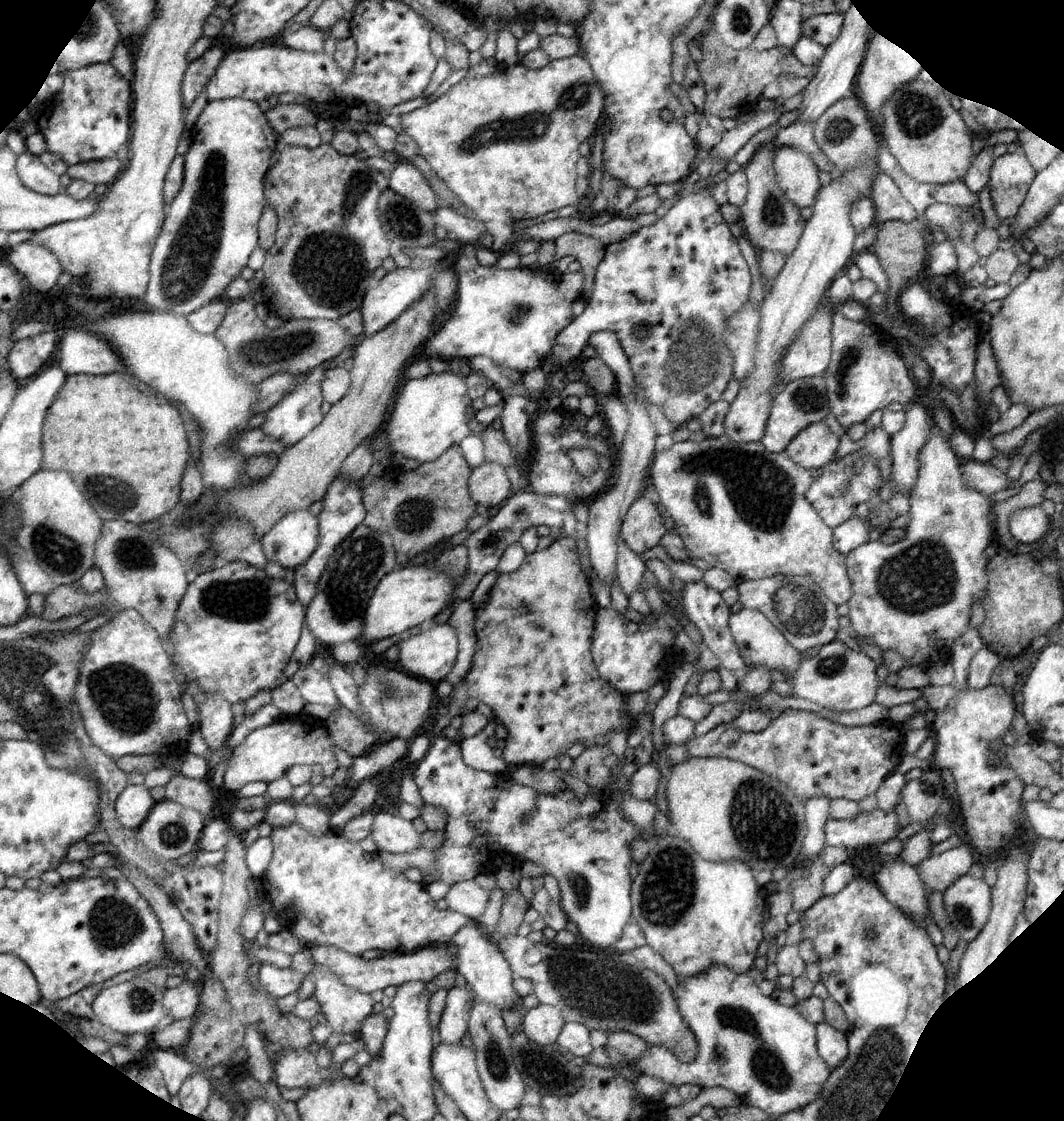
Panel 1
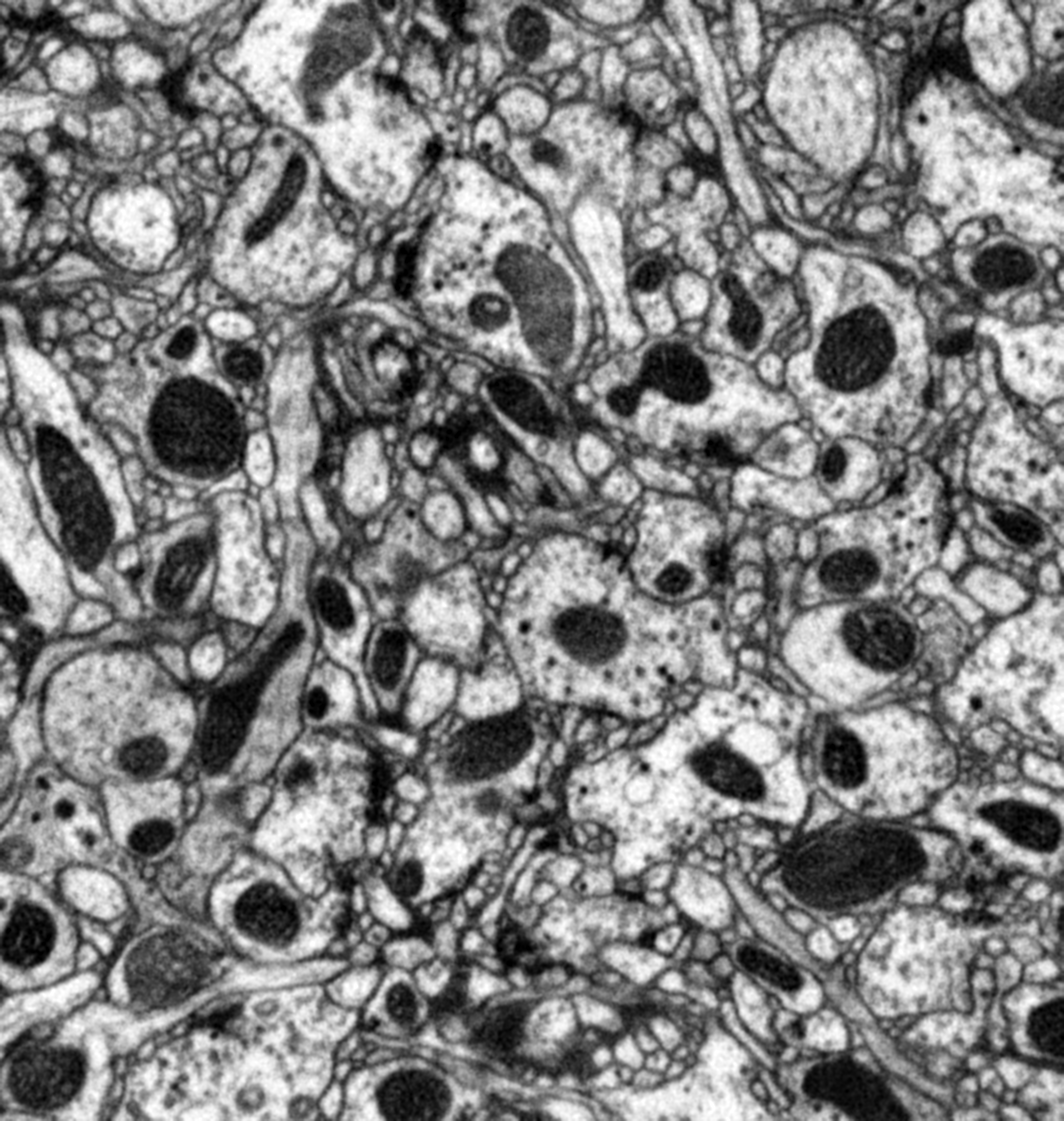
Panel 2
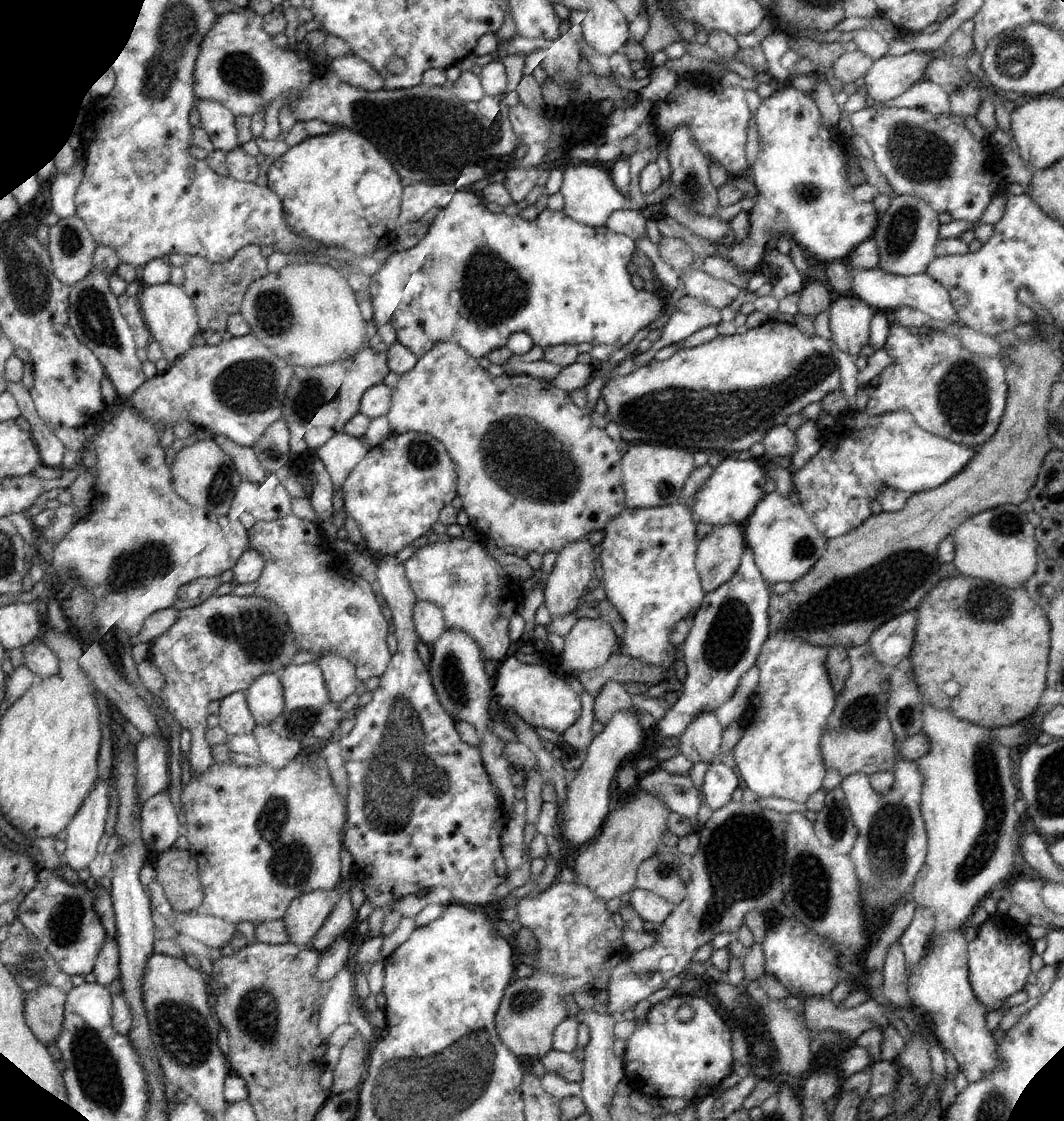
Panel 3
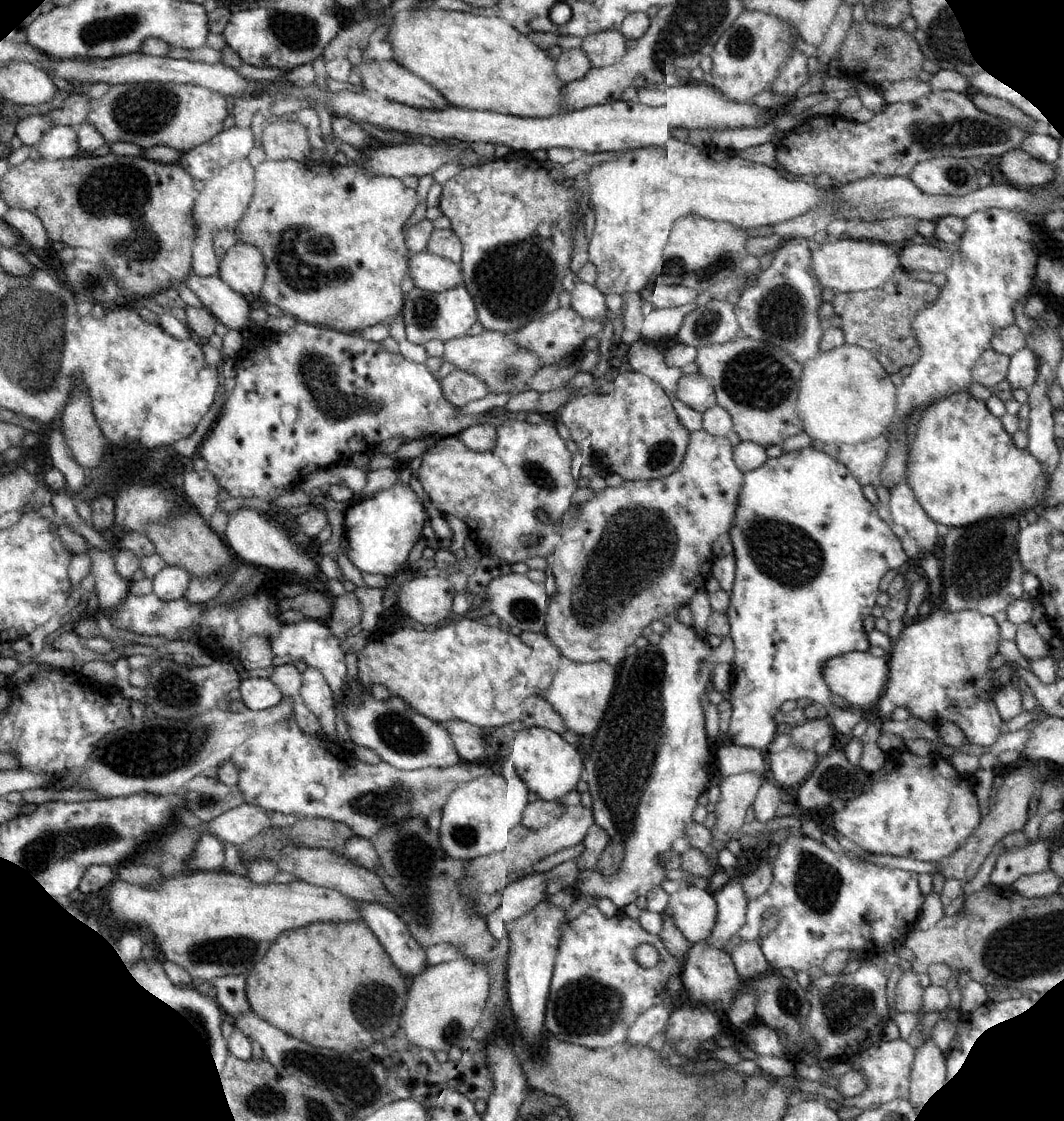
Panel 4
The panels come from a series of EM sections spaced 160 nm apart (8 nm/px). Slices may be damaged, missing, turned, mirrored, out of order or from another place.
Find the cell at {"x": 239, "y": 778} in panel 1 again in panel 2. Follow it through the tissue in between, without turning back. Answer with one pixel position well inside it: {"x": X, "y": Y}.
{"x": 442, "y": 849}

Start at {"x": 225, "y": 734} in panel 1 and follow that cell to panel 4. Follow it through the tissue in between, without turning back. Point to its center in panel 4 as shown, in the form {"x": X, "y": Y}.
{"x": 695, "y": 911}

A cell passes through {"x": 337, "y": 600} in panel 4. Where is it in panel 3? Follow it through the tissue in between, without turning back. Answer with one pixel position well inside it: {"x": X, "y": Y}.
{"x": 613, "y": 696}

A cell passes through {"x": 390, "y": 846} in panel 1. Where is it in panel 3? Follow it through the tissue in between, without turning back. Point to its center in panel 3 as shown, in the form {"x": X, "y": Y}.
{"x": 699, "y": 284}

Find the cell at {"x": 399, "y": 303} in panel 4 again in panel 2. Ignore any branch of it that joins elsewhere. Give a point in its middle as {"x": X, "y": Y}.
{"x": 590, "y": 145}

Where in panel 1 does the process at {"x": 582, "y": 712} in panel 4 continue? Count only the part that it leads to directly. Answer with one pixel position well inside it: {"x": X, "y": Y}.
{"x": 430, "y": 656}

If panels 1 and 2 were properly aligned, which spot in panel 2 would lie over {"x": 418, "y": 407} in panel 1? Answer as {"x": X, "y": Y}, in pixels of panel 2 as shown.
{"x": 350, "y": 503}

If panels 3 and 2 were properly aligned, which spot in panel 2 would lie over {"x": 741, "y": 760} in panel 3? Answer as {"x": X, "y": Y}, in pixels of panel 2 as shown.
{"x": 248, "y": 498}

